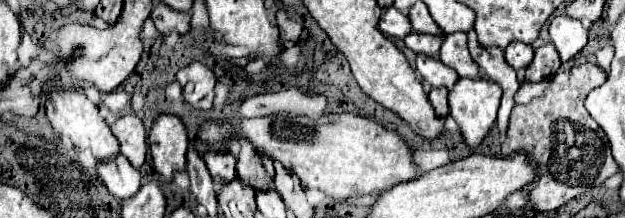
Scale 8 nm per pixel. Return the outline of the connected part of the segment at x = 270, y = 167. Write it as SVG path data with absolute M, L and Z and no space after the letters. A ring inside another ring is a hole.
M240 142L242 150L238 156L238 178L244 186L254 190L272 190L274 184L274 164L268 158L254 158L248 142Z

